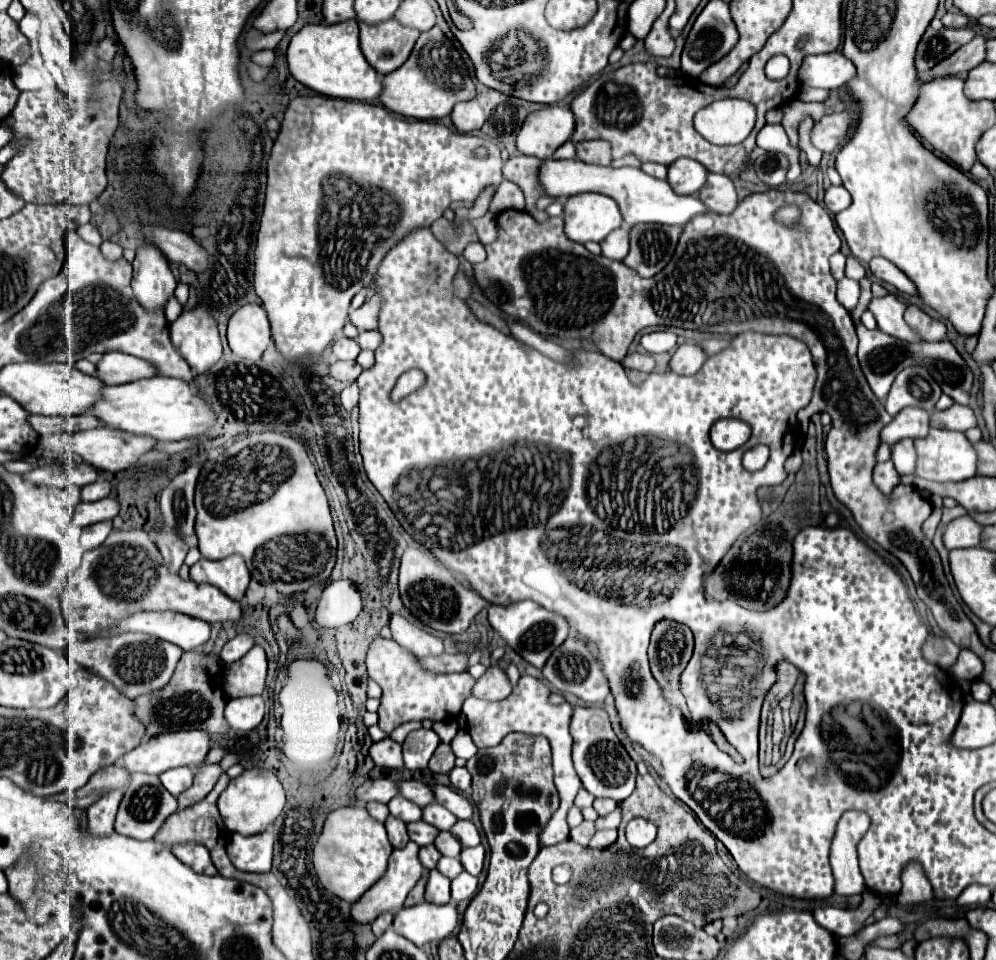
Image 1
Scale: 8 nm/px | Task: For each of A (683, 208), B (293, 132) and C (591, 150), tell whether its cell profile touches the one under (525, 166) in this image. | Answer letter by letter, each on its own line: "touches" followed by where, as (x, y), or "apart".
A: touches (539, 178)
B: touches (502, 168)
C: apart

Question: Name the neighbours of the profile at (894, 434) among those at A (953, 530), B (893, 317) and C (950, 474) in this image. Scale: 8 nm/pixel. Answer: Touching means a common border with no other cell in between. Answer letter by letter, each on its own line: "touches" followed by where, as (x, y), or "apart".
A: apart
B: apart
C: touches (923, 436)

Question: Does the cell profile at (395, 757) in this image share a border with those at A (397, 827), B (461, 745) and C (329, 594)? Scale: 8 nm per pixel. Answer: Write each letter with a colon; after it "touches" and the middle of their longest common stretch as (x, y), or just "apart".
A: apart
B: apart
C: apart

